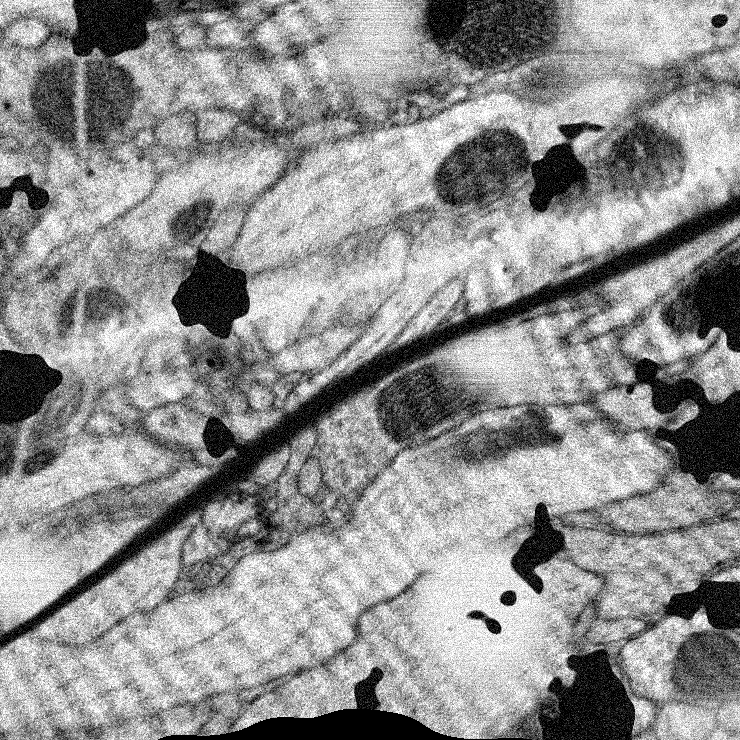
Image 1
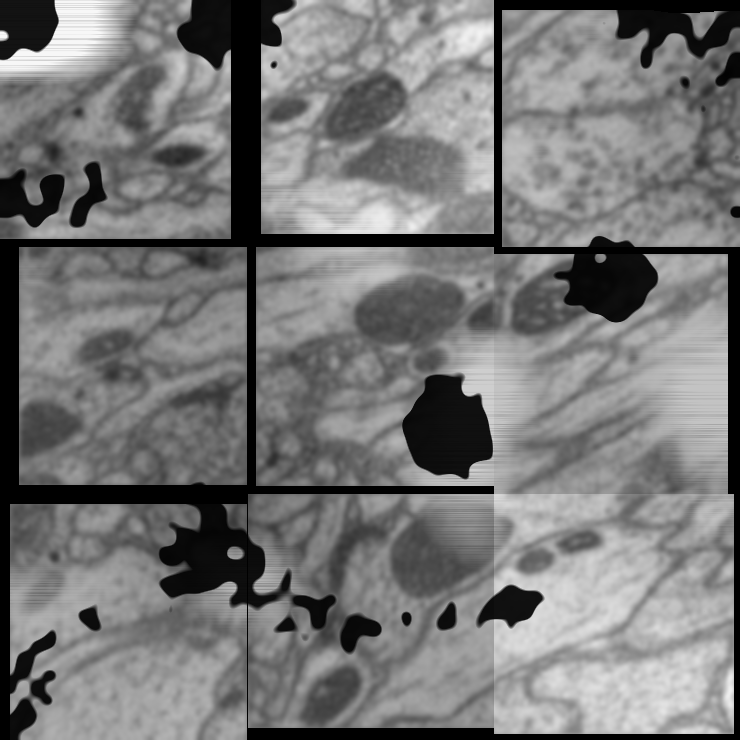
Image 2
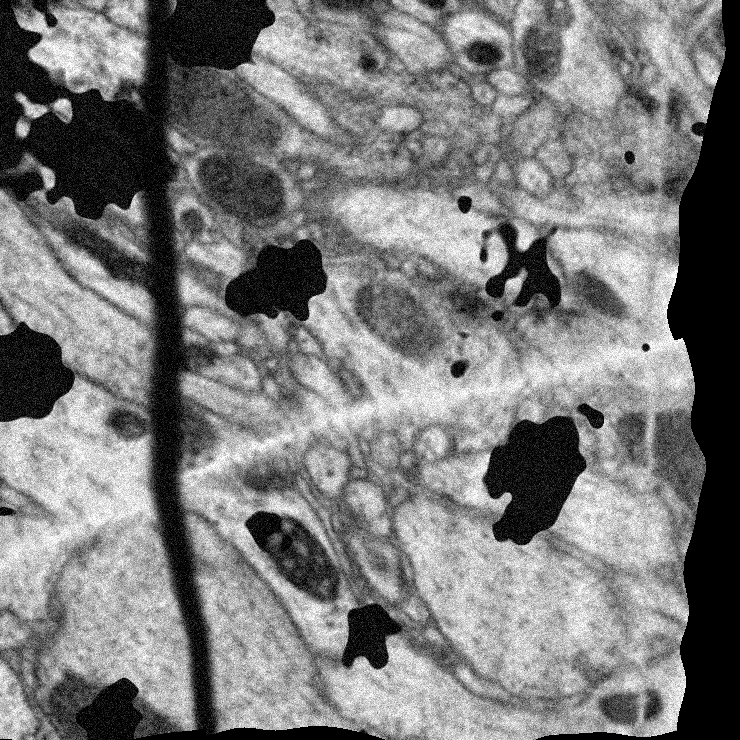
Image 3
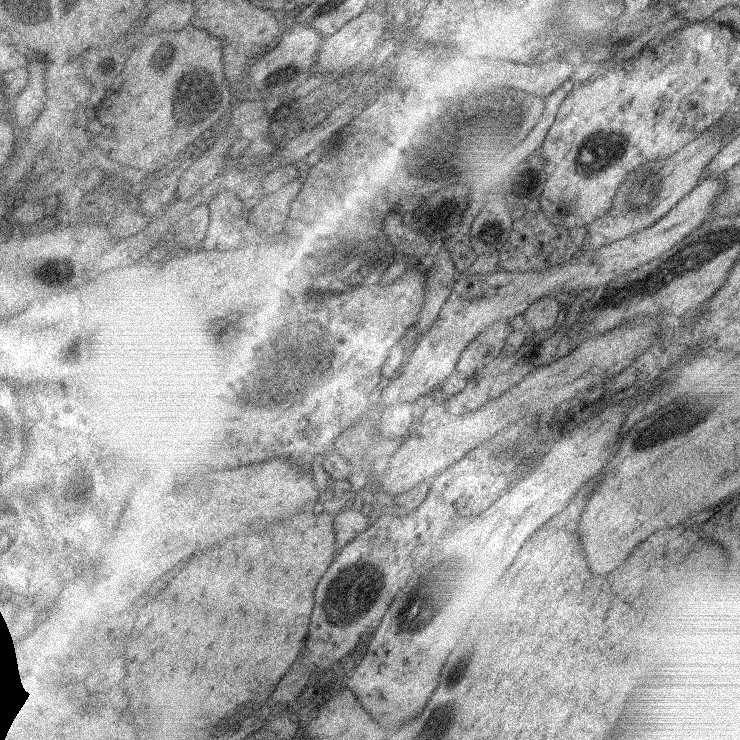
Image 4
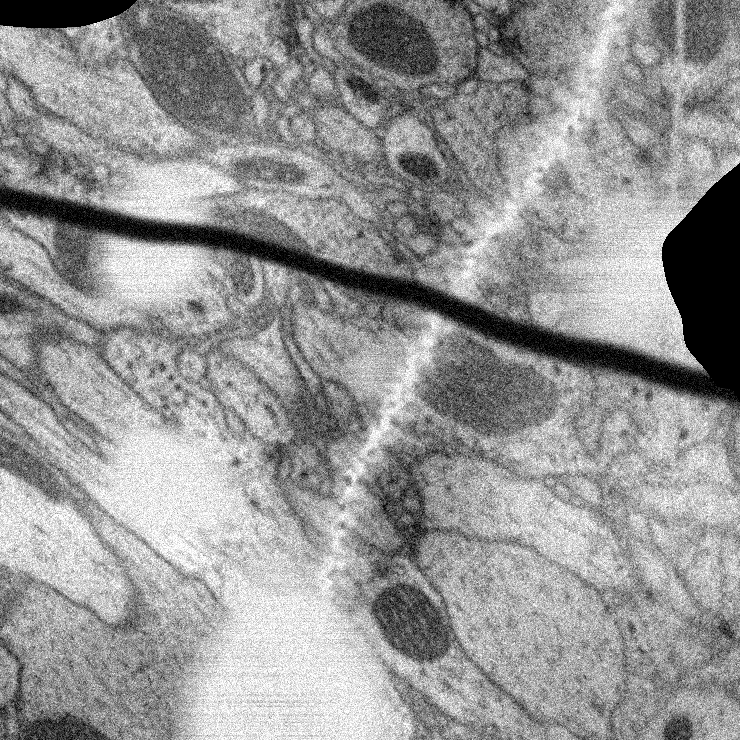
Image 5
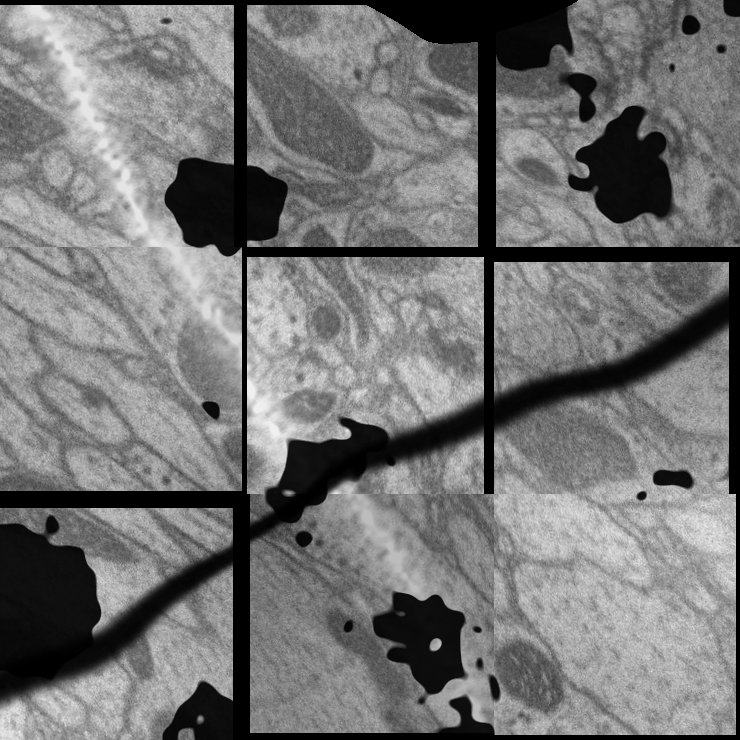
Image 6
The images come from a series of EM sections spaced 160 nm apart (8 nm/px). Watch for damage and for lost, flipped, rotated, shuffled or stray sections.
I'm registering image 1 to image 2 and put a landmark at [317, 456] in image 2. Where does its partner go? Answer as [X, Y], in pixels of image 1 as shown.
[327, 374]

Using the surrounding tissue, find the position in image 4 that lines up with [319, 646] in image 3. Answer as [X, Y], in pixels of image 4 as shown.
[415, 683]

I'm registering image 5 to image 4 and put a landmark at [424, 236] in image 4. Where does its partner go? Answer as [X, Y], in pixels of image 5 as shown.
[308, 285]

